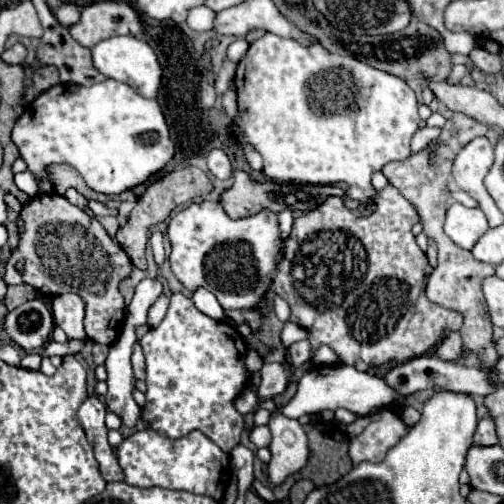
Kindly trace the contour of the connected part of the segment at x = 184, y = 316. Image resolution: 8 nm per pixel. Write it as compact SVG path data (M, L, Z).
M173 293L161 325L149 329L139 341L147 359L147 403L141 409L147 429L171 439L199 429L219 449L231 453L243 433L243 415L235 409L235 399L249 379L245 369L247 345L237 329L197 311L187 295Z

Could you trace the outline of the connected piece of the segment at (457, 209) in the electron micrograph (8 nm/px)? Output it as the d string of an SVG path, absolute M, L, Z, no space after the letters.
M453 203L447 209L447 221L445 221L445 233L453 243L459 247L471 251L475 241L489 229L487 217L481 209L469 209L461 203Z

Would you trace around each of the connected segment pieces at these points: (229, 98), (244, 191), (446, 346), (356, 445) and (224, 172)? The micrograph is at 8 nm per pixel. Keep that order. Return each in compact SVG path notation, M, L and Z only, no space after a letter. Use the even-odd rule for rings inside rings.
M227 89L223 95L223 109L225 113L231 117L231 119L237 119L237 103L235 103L235 91L233 89Z
M233 171L233 187L221 195L221 205L225 213L231 219L243 219L251 217L251 213L259 213L263 209L269 209L273 213L279 213L283 209L289 211L311 211L323 205L323 201L331 195L339 195L339 187L327 187L327 185L303 185L303 183L255 183L249 173L245 171Z
M449 333L435 349L435 355L439 355L443 361L447 359L463 359L463 341L459 333Z
M381 411L381 419L373 421L365 427L363 433L351 439L349 443L349 457L353 465L359 465L363 461L379 463L383 461L385 453L397 445L405 435L409 427L401 421L401 417L393 411Z
M213 149L207 155L207 167L211 171L211 175L215 175L217 179L229 179L231 177L231 159L223 149Z

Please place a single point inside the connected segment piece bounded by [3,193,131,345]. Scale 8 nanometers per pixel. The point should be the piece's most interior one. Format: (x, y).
(66, 250)

